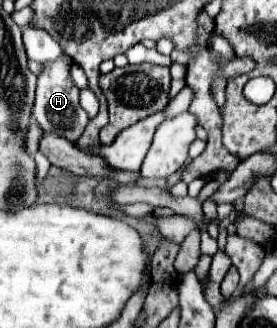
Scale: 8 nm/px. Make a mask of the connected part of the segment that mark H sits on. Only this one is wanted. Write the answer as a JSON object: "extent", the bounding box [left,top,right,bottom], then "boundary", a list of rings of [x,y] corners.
{"extent":[33,53,89,143],"boundary":[[[61,53],[55,61],[43,63],[43,69],[37,73],[37,95],[35,95],[35,105],[33,105],[33,119],[41,125],[45,133],[55,133],[67,139],[69,143],[75,143],[85,131],[89,123],[89,115],[79,105],[79,89],[75,87],[69,73],[71,65],[73,65],[73,59],[65,53]]]}

